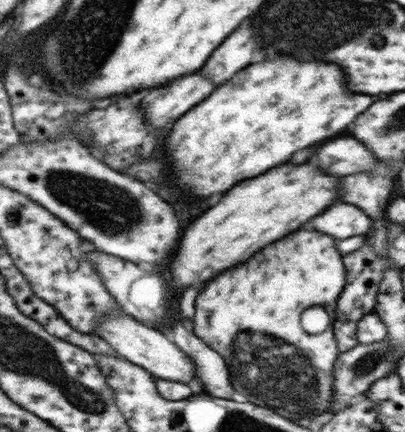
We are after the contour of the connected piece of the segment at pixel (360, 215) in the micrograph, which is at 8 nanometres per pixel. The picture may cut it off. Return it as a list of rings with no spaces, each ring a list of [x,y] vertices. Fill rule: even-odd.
[[[339,203],[329,207],[323,215],[317,215],[303,229],[317,229],[335,239],[347,239],[353,236],[367,236],[371,230],[371,219],[359,207]]]

